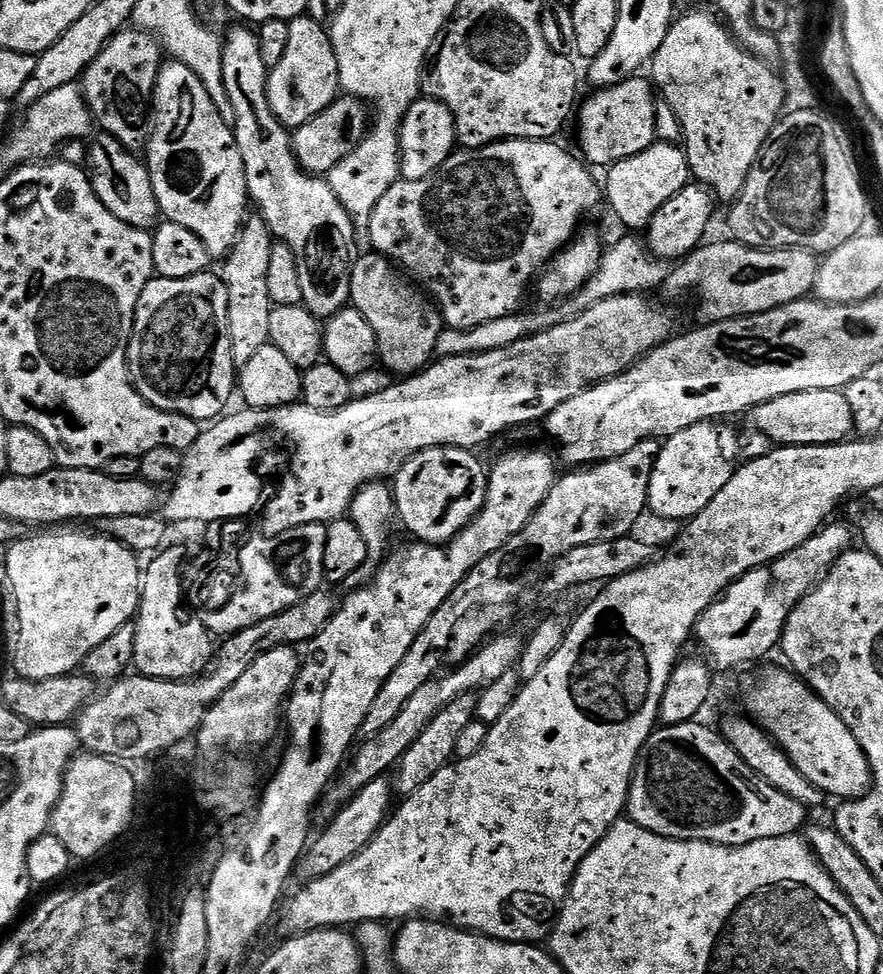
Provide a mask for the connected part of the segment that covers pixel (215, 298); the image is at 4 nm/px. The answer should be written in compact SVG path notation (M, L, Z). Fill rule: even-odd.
M211 271L200 272L190 278L181 280L166 280L163 278L153 278L142 290L142 298L138 298L138 306L134 314L134 330L128 343L128 372L132 375L132 382L137 390L158 410L167 412L177 412L183 416L188 416L192 420L201 422L212 422L225 411L228 399L234 396L238 388L238 361L232 357L232 339L230 338L230 326L228 325L228 295L223 279L219 275L212 276Z

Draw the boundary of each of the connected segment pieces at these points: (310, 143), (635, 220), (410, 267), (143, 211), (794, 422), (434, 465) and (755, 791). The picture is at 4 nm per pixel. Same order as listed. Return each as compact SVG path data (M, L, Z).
M341 95L322 114L310 118L300 128L291 133L292 149L296 160L305 172L327 174L356 149L370 131L370 108L356 96Z
M663 142L651 144L649 148L642 150L642 154L634 154L634 158L620 160L616 164L611 165L607 172L606 204L612 207L613 214L628 227L625 228L628 230L647 229L648 223L654 218L654 214L658 214L658 210L662 210L662 206L666 206L666 202L670 202L670 198L674 198L674 194L678 194L690 183L688 157L683 147Z
M500 140L497 144L491 144L485 148L457 150L434 174L421 180L401 178L394 186L390 186L390 190L386 190L386 194L382 194L382 198L378 198L378 206L374 206L374 214L370 218L370 226L366 233L367 239L372 239L371 247L381 256L387 256L389 260L399 265L409 277L415 278L423 285L427 295L438 305L443 323L447 327L470 330L482 322L490 322L494 318L513 315L523 305L520 303L523 302L528 287L531 284L533 287L534 281L541 275L545 265L557 253L567 248L577 233L581 231L581 229L579 230L580 223L583 222L588 208L596 208L602 204L601 185L599 188L595 178L587 172L589 169L586 167L585 161L580 158L575 160L562 145L556 143L560 142L552 140Z
M100 134L92 144L92 185L98 198L102 198L102 206L106 206L106 210L110 210L114 218L122 218L122 222L135 228L152 230L161 219L160 207L154 194L154 186L150 182L148 165L141 157L139 160L136 156L139 155L133 154L114 137Z
M838 388L802 390L798 394L782 394L770 402L751 409L752 424L757 433L769 436L776 446L822 446L842 444L853 435L856 419L850 402Z
M423 448L396 472L392 489L398 520L419 543L447 545L480 515L488 493L489 469L476 455L471 448Z
M701 722L660 726L652 737L644 743L640 759L636 761L636 771L632 774L632 784L628 787L627 815L638 826L659 836L675 840L705 840L711 844L721 844L737 848L755 840L795 836L805 827L804 805L794 798L774 790L738 754L715 727L707 728Z

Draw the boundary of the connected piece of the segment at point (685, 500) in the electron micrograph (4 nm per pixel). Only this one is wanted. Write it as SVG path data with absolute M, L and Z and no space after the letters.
M704 420L661 443L650 476L647 507L651 512L662 518L688 522L714 502L716 495L736 473L737 461L742 456L742 436L728 424L731 423Z

